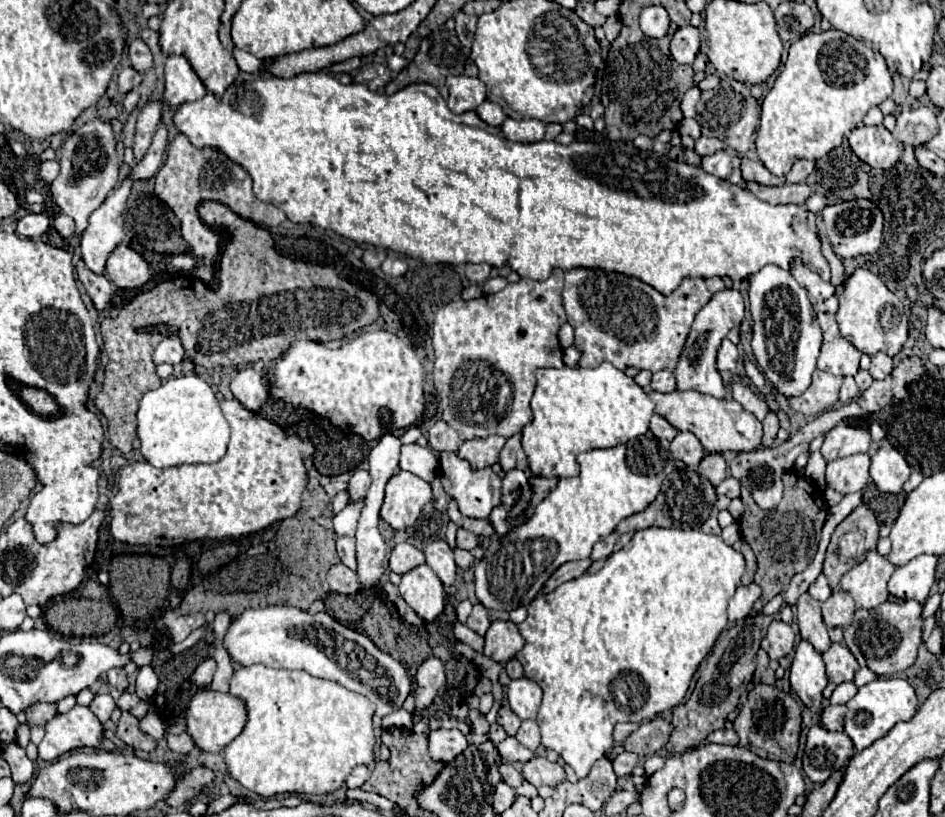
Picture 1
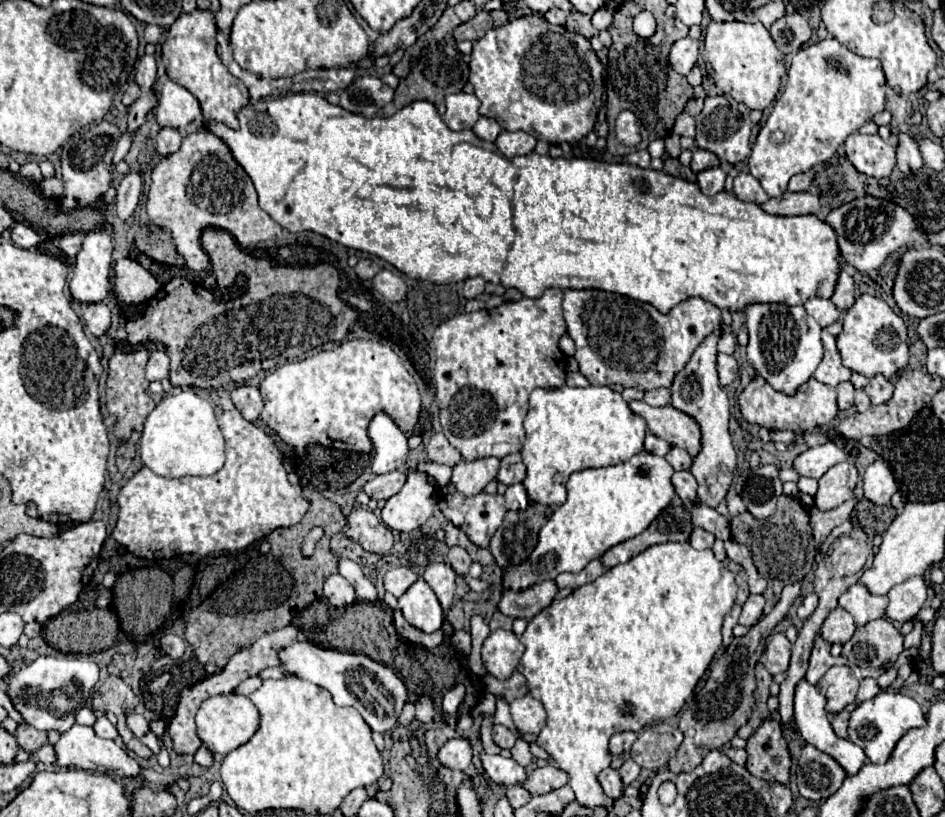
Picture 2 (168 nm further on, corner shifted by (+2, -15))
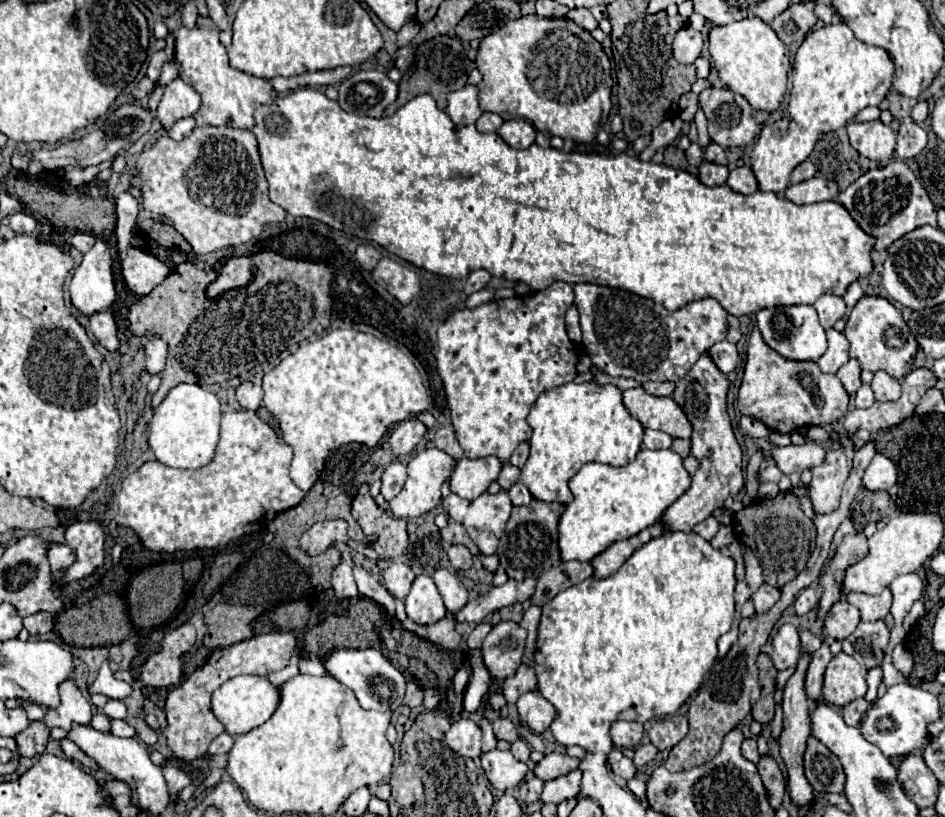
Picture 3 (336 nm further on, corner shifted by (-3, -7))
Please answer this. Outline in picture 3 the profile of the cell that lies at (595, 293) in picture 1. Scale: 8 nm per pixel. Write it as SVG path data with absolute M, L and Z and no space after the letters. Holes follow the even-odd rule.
M575 284L573 290L581 316L583 348L593 366L609 376L633 378L641 384L649 380L677 382L695 364L701 352L727 336L727 312L713 298L695 300L669 312L661 304L627 290L597 284Z

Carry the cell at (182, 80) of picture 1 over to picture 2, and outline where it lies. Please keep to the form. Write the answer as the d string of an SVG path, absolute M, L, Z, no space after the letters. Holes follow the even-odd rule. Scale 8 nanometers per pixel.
M168 80L160 92L160 108L156 108L158 124L162 128L184 128L198 116L200 116L198 100L180 84Z

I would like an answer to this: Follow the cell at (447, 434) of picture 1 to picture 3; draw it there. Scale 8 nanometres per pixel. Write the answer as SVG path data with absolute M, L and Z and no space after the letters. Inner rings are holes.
M445 426L445 428L437 428L435 432L435 446L443 452L447 452L451 458L459 460L463 458L463 450L455 438L455 430L453 426Z

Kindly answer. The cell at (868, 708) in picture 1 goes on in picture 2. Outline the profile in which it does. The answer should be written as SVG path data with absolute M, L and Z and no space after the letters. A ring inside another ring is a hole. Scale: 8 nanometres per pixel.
M880 692L872 700L862 702L852 712L850 724L848 724L848 740L858 744L866 752L870 762L884 764L890 758L896 742L908 730L912 730L916 726L924 726L924 724L926 724L926 718L924 718L924 714L920 710L920 704L914 698L910 698L910 696L902 694L902 692Z

